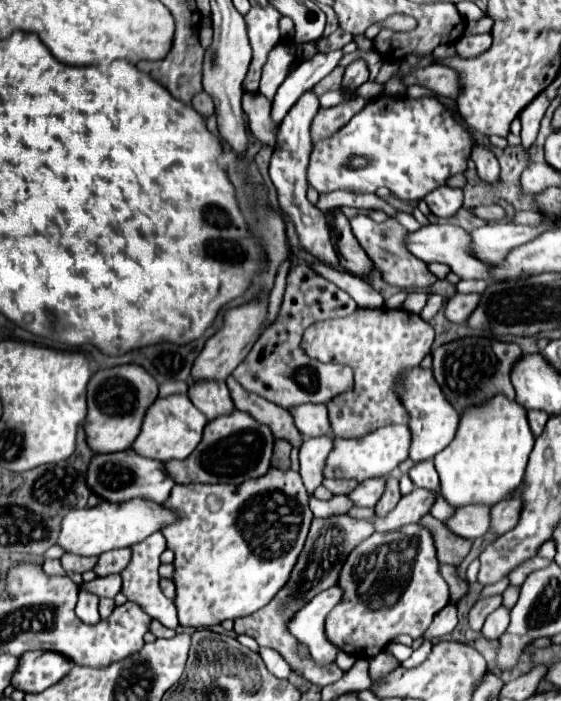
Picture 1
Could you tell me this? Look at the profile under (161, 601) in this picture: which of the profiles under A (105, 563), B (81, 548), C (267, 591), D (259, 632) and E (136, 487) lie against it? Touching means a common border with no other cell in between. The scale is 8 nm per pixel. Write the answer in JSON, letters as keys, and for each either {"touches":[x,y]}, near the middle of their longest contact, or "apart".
{"A":{"touches":[129,560]},"B":{"touches":[146,537]},"C":{"touches":[176,610]},"D":"apart","E":"apart"}

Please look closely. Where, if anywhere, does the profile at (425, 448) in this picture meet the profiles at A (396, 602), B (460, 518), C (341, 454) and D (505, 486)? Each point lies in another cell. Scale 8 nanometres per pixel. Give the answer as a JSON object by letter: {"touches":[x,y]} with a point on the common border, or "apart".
{"A":"apart","B":"apart","C":{"touches":[410,439]},"D":{"touches":[447,444]}}

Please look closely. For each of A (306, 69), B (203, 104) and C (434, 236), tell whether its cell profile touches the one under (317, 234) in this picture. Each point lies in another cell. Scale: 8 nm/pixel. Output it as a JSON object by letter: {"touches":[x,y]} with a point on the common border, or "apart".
{"A":{"touches":[294,103]},"B":"apart","C":"apart"}

